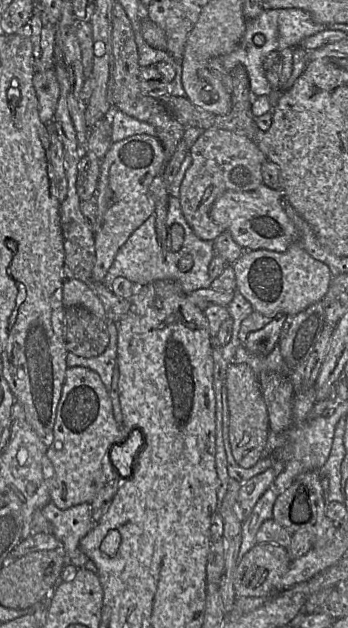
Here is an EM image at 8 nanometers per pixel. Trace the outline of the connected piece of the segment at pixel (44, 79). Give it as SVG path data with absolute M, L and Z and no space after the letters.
M55 69L35 72L33 85L38 99L39 119L42 123L50 123L54 117L60 94Z

